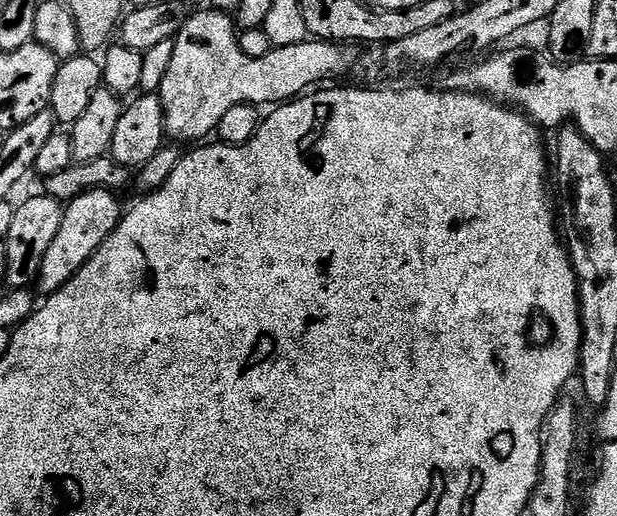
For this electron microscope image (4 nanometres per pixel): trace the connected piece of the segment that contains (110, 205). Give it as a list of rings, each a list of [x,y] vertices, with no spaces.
[[[108,188],[100,190],[84,190],[78,198],[70,198],[64,207],[62,226],[56,233],[46,255],[42,258],[41,271],[39,273],[39,285],[41,284],[42,295],[54,294],[91,256],[105,243],[107,236],[115,232],[115,228],[121,223],[123,205],[116,193]]]

